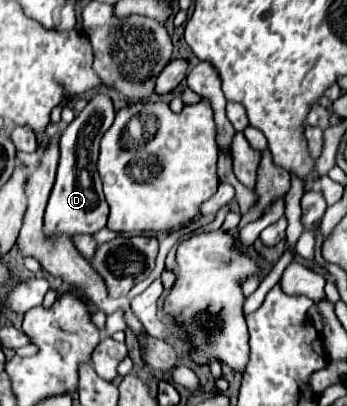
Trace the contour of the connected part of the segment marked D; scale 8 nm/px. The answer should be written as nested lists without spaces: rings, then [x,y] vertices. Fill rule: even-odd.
[[[95,93],[87,107],[75,115],[75,119],[61,133],[61,159],[57,169],[57,181],[53,185],[51,197],[47,201],[43,231],[47,237],[67,235],[75,237],[77,233],[95,233],[107,223],[107,201],[103,195],[103,185],[97,173],[97,157],[99,157],[99,141],[103,133],[111,127],[115,117],[113,101],[105,93]]]

